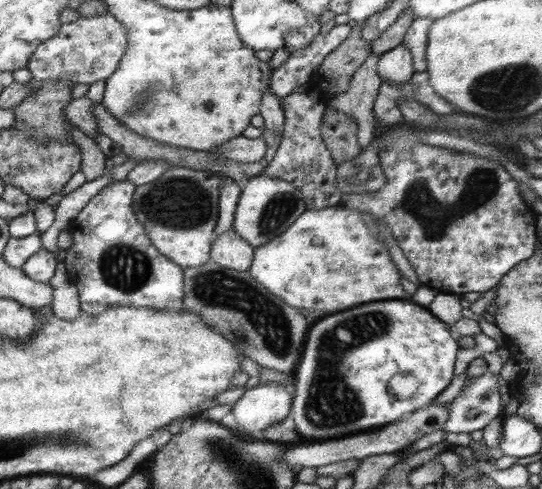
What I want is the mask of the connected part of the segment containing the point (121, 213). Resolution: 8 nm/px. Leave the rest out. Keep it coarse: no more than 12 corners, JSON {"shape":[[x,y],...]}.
{"shape":[[104,185],[63,265],[86,315],[184,309],[184,268]]}

